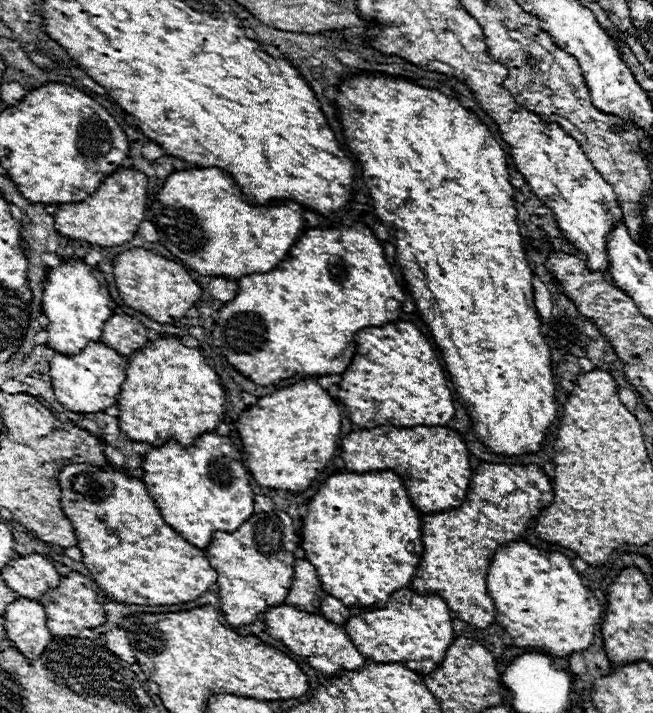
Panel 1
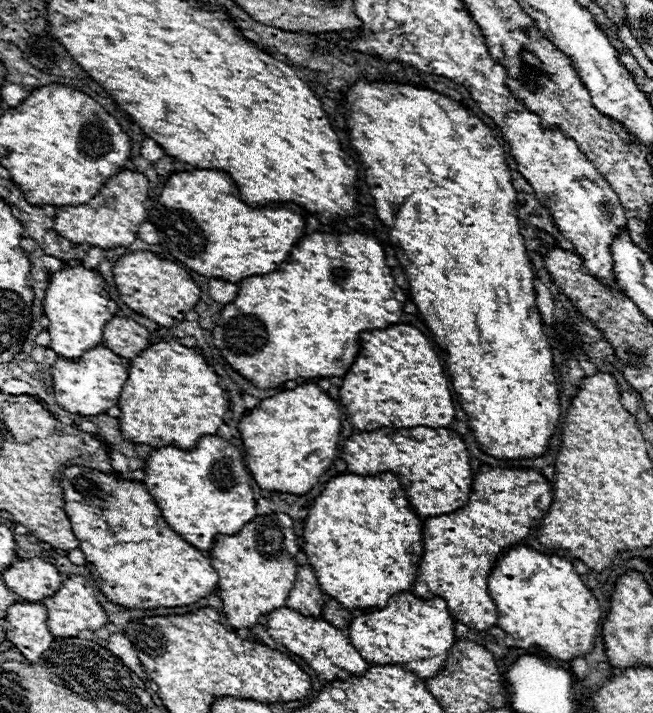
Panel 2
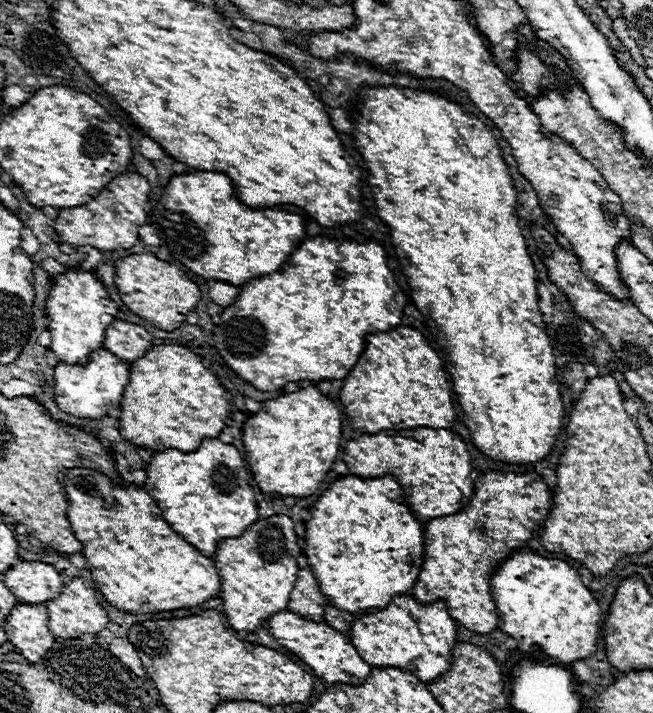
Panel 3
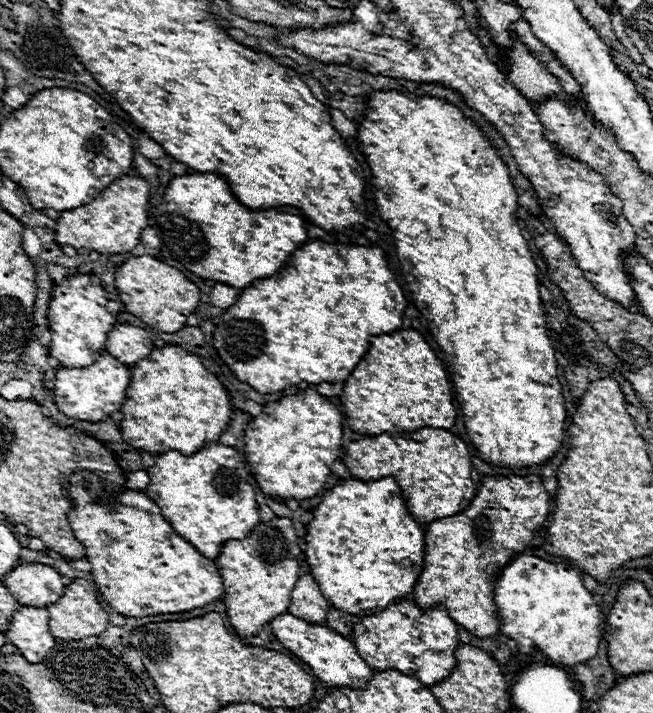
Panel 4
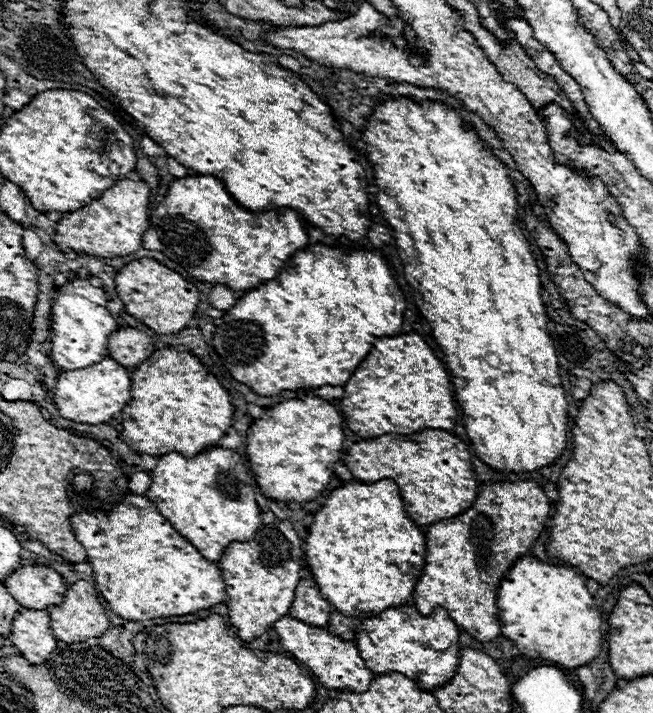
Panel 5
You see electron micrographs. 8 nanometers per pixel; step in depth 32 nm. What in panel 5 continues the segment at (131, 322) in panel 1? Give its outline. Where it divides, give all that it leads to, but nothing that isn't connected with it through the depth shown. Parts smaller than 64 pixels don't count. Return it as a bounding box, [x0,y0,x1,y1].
[108,326,154,370]

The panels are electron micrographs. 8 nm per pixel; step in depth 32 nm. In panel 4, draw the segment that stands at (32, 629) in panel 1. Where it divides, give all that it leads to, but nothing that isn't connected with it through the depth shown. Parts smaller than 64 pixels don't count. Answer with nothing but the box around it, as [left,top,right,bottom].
[8,606,56,664]

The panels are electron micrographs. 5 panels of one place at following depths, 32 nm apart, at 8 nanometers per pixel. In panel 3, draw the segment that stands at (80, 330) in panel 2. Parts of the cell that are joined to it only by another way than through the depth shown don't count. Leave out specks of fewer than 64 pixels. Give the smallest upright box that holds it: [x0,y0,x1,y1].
[46,268,114,362]

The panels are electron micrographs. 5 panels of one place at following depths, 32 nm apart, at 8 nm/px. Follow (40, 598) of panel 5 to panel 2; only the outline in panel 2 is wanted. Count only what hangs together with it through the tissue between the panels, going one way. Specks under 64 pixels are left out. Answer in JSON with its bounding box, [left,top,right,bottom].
[2,556,64,602]

